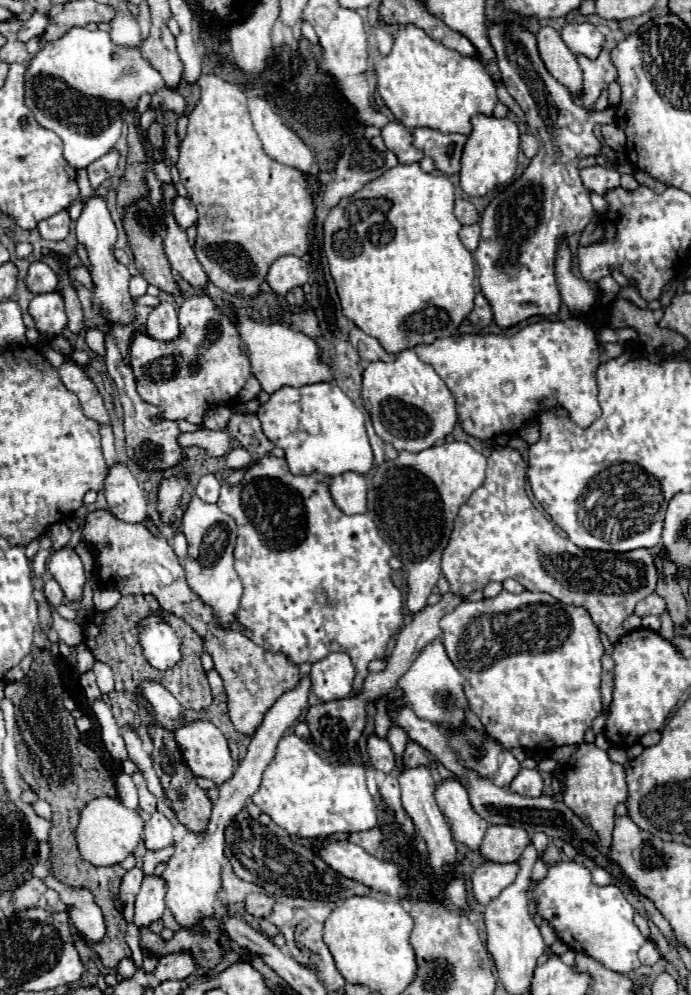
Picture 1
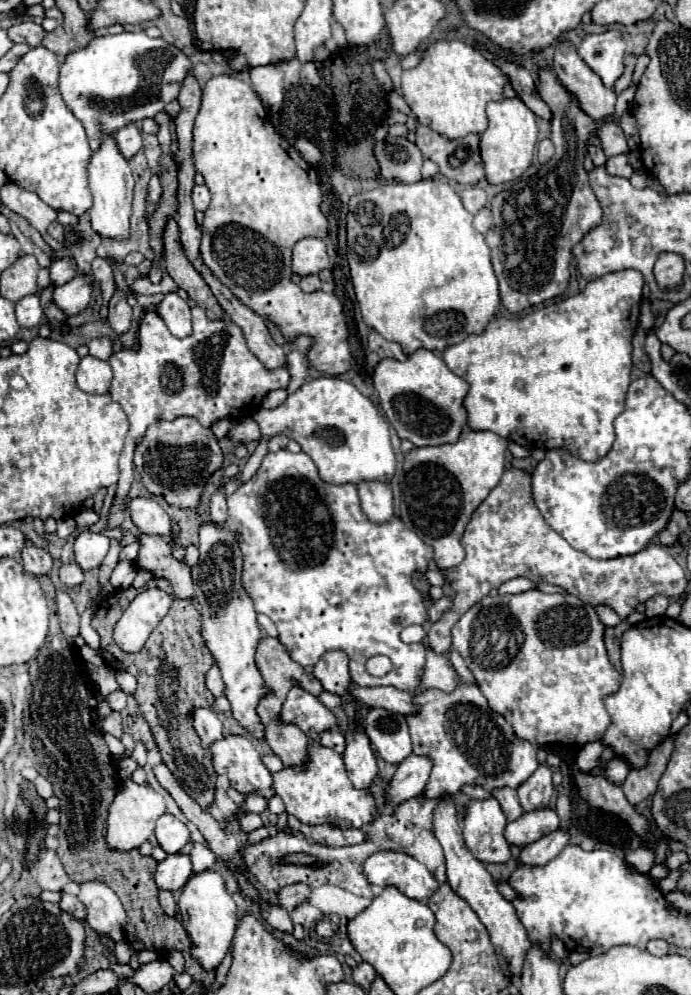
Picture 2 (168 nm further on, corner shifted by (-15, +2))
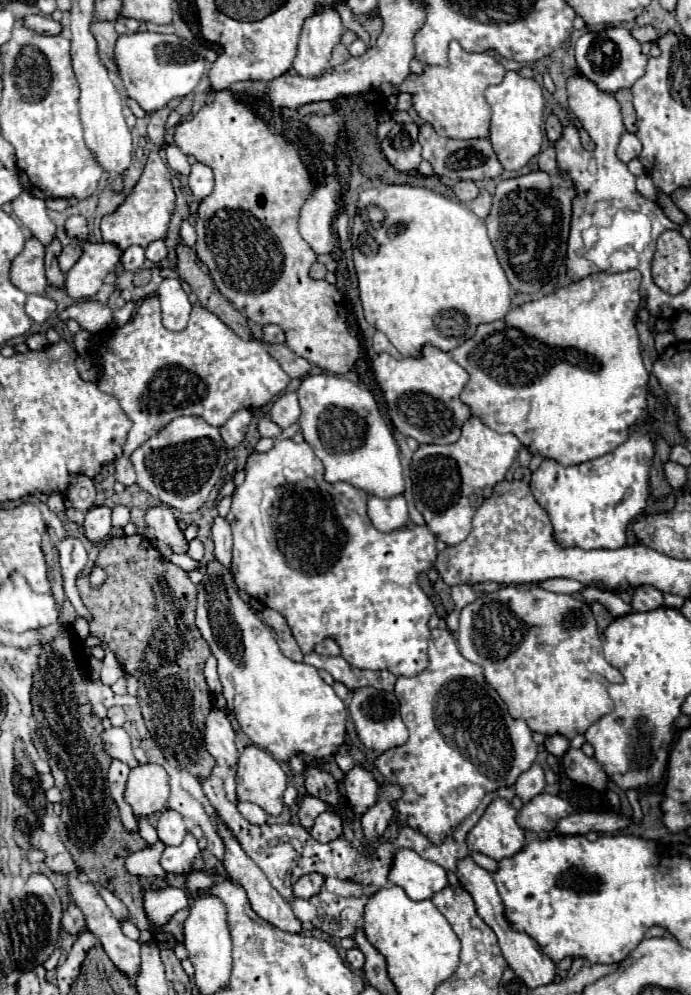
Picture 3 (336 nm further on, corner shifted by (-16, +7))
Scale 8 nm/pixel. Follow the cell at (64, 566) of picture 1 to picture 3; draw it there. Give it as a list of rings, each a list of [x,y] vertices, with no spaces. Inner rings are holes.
[[[92,507],[86,513],[84,521],[84,535],[92,543],[102,543],[108,539],[112,523],[110,523],[110,509],[108,507]]]

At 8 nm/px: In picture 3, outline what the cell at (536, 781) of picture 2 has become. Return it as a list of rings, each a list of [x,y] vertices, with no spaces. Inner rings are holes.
[[[534,763],[526,773],[522,773],[514,785],[516,795],[522,799],[522,803],[528,803],[530,799],[534,799],[536,795],[540,795],[546,787],[546,777],[544,777],[544,769]]]

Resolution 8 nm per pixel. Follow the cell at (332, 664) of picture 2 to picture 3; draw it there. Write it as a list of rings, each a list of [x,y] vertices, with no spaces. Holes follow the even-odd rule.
[[[324,639],[322,643],[318,643],[314,651],[322,657],[338,657],[340,655],[340,647],[332,639]]]

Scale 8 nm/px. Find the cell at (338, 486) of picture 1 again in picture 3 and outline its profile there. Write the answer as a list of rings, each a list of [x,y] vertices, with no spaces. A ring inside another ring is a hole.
[[[368,495],[368,517],[378,531],[394,531],[408,525],[406,501],[402,495],[380,499],[376,495]]]

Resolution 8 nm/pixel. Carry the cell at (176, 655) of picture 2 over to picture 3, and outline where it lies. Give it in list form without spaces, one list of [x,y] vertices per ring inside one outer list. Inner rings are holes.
[[[140,535],[108,539],[96,565],[108,575],[100,589],[92,589],[84,575],[76,581],[82,603],[92,615],[90,635],[100,637],[114,651],[118,663],[136,675],[146,727],[164,757],[178,761],[178,767],[196,779],[208,777],[216,765],[204,749],[204,719],[212,701],[202,671],[210,649],[194,625],[196,585],[186,571],[164,563],[158,549],[140,547]]]

